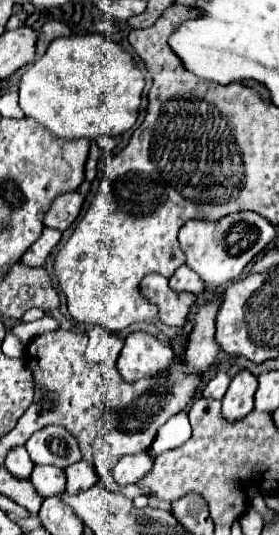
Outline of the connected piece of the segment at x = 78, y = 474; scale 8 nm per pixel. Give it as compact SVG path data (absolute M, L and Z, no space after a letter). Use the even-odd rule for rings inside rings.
M85 460L67 466L65 468L65 474L67 474L67 492L69 494L87 490L87 488L91 488L97 482L95 470Z

